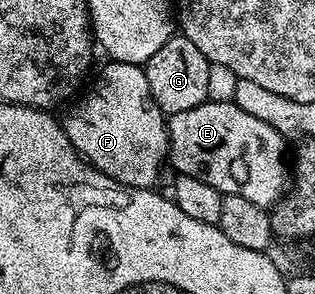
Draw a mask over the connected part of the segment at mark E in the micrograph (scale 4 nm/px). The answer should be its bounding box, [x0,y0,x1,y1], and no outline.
[166,100,288,210]

